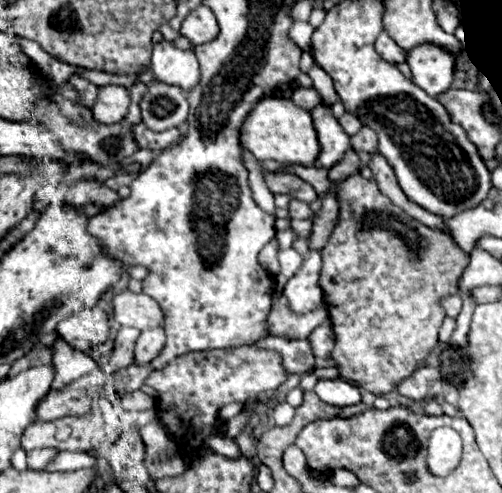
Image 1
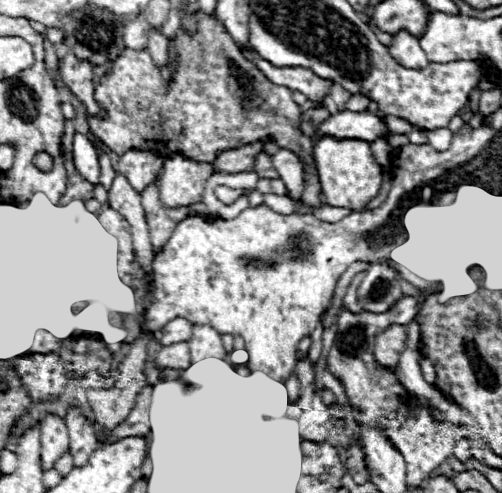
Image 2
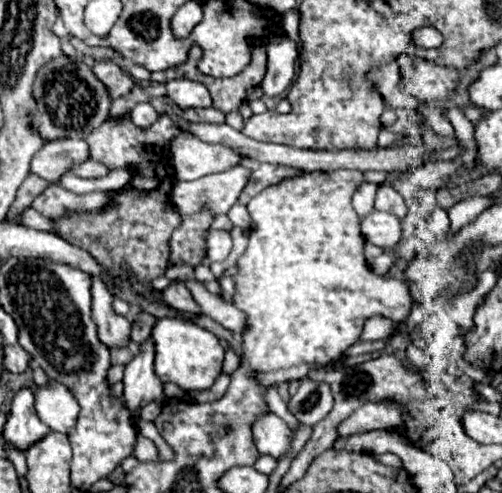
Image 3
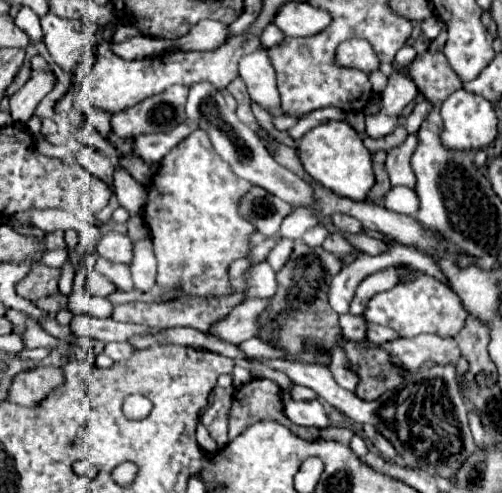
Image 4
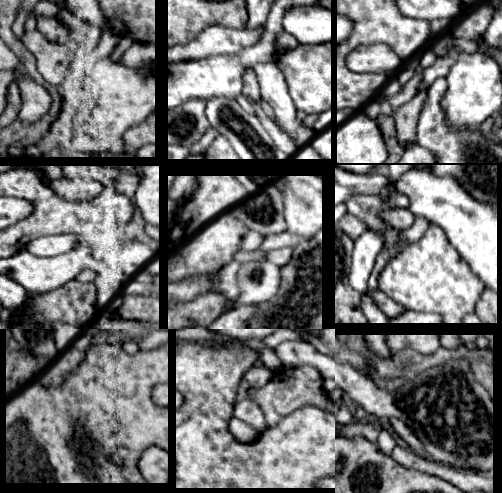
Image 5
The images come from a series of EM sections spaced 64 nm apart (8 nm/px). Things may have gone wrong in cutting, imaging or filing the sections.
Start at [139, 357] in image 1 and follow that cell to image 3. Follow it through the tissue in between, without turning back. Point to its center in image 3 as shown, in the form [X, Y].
[363, 202]

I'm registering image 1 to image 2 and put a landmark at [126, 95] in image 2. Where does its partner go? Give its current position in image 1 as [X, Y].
[393, 340]

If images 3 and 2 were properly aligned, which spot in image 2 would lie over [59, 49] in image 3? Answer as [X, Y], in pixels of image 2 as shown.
[44, 17]

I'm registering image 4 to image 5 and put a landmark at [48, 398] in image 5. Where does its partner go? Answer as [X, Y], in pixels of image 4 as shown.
[18, 408]

